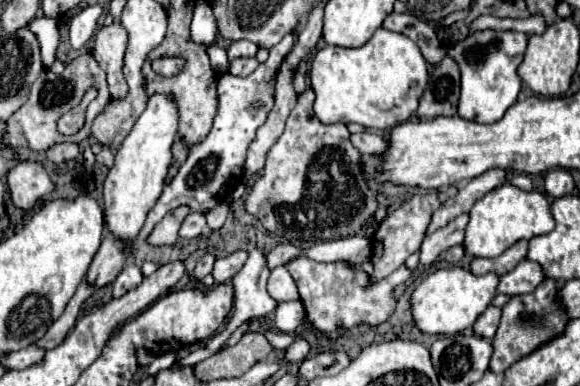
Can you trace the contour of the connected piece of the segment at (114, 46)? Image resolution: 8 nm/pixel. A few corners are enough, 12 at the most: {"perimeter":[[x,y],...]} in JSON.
{"perimeter":[[119,22],[97,30],[91,54],[105,70],[115,100],[123,76],[127,32]]}

